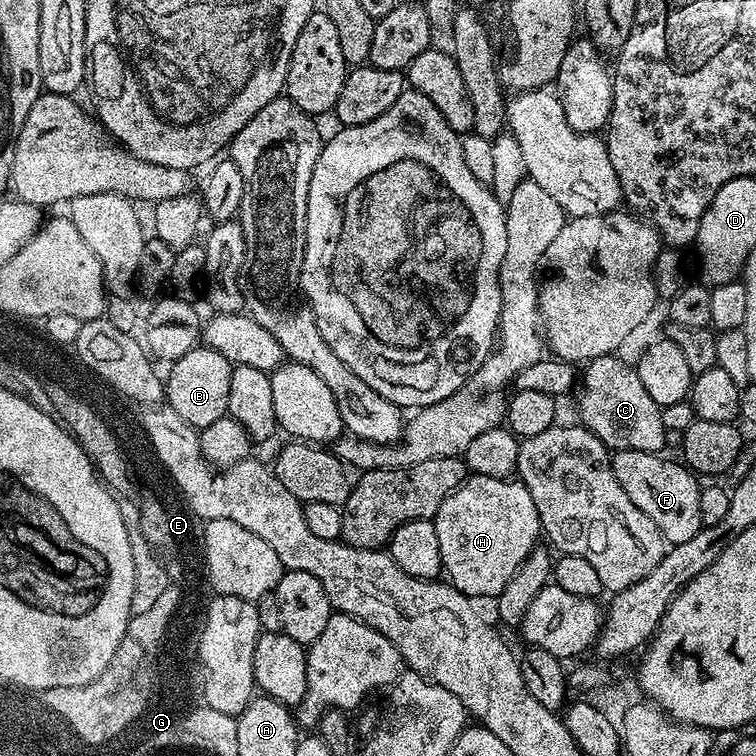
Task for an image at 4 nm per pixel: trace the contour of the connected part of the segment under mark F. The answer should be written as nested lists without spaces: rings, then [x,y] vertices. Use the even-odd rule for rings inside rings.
[[[619,450],[612,456],[612,469],[626,490],[626,498],[658,526],[669,545],[687,542],[701,530],[698,502],[701,485],[696,485],[697,477],[683,463],[663,460],[663,455],[642,450]]]

